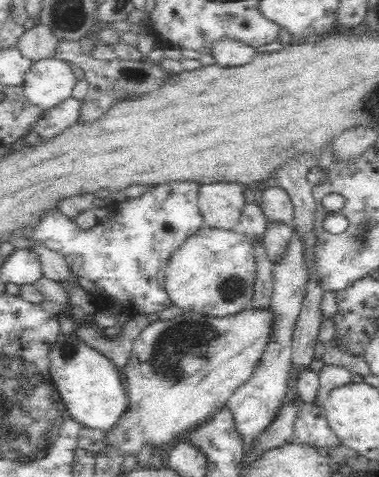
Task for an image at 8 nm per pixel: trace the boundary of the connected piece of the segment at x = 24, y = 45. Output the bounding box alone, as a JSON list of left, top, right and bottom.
[17,24,58,62]

